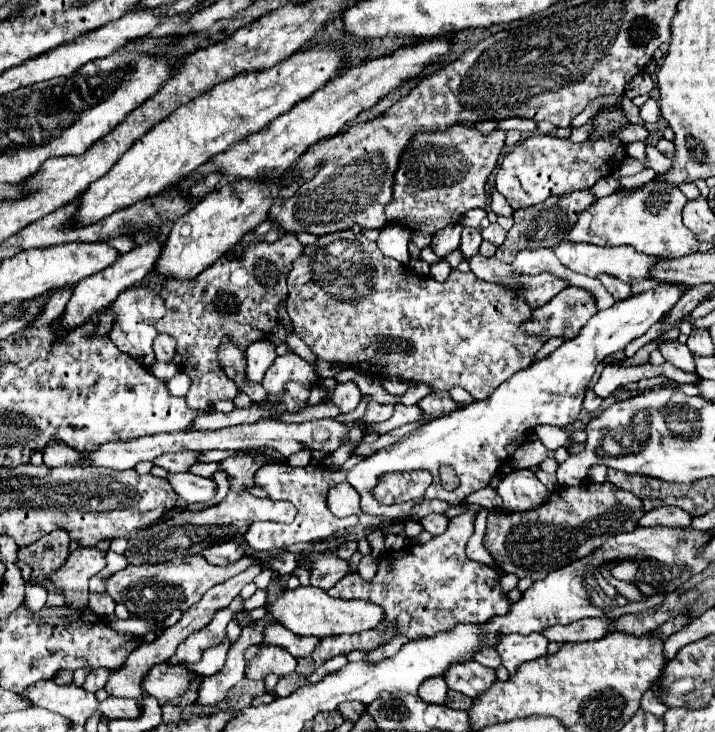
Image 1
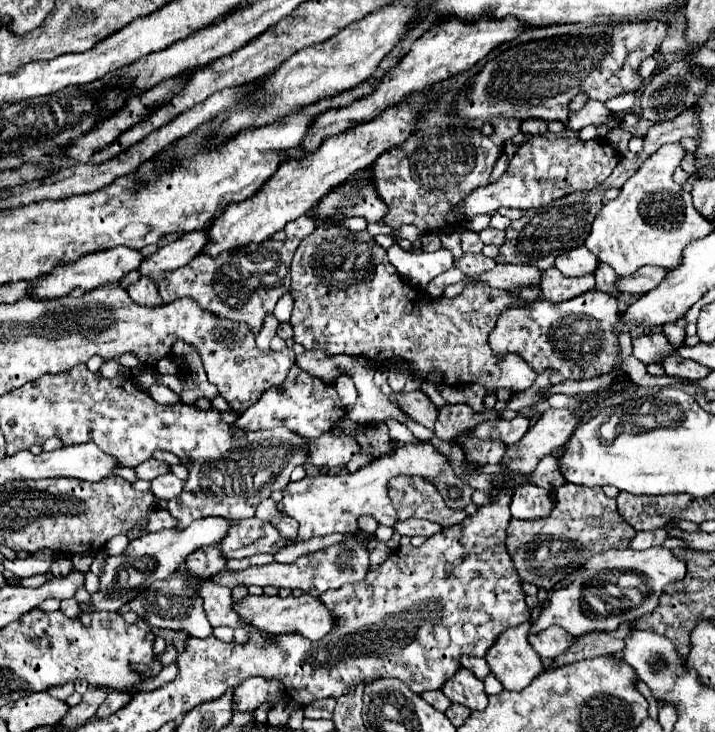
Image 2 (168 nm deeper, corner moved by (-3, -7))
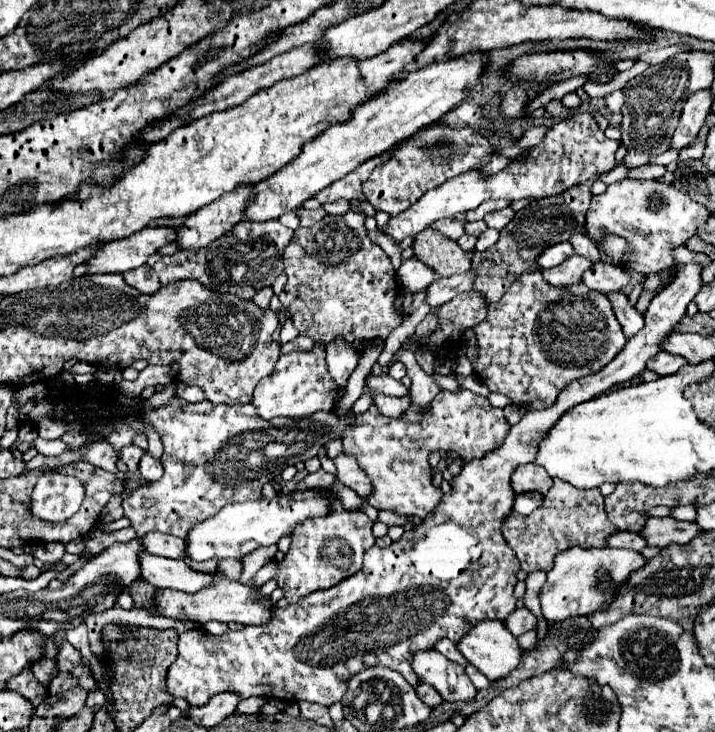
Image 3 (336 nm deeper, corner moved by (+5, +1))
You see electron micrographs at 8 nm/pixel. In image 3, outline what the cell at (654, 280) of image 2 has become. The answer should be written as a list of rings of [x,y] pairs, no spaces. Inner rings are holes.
[[[594,263],[582,275],[582,283],[600,293],[620,291],[624,285],[628,285],[628,281],[630,281],[630,275],[624,269],[618,269],[618,267],[606,265],[606,263]]]

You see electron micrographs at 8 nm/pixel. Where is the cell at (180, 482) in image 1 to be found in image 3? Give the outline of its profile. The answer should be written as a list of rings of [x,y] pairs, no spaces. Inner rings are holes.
[[[146,451],[144,457],[140,459],[140,469],[138,471],[146,481],[156,481],[156,479],[160,479],[164,469],[162,469],[162,463],[158,459],[154,459],[152,455],[148,455],[148,451]]]

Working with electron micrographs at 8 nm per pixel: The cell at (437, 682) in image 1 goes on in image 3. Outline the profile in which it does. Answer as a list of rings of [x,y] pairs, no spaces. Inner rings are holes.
[[[418,683],[416,693],[418,693],[418,697],[420,697],[428,707],[436,707],[436,705],[442,701],[442,697],[438,695],[438,691],[436,691],[432,685],[426,685],[426,683]]]

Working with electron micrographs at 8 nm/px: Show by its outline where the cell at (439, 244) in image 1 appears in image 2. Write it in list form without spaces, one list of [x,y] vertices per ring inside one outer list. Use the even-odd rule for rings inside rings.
[[[394,243],[388,249],[388,259],[398,269],[398,273],[412,287],[418,287],[418,289],[424,289],[432,277],[440,275],[442,271],[446,271],[454,265],[452,253],[446,247],[440,247],[438,251],[432,251],[432,253],[416,255],[416,253],[402,251],[400,245]]]

